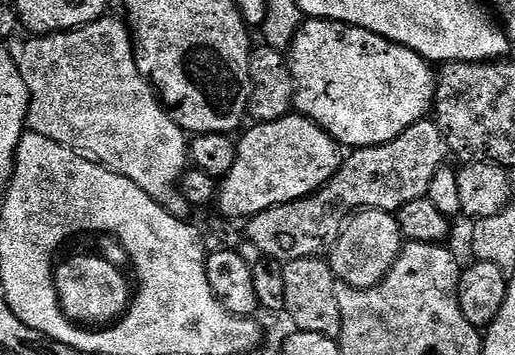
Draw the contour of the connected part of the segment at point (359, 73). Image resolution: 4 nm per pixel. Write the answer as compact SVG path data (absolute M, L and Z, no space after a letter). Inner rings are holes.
M302 21L289 45L287 61L293 77L293 105L296 113L303 118L310 118L342 147L387 144L411 128L411 124L422 121L430 113L435 101L435 70L430 63L411 48L345 22Z

